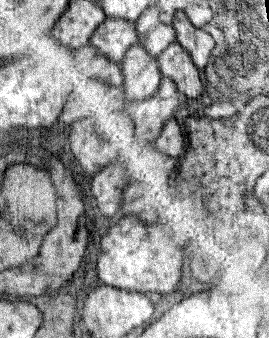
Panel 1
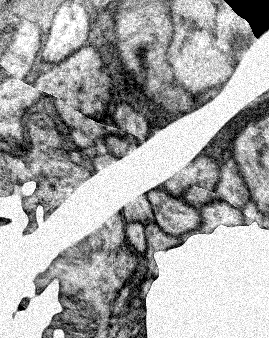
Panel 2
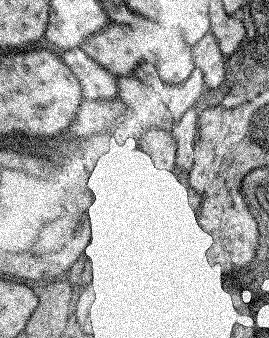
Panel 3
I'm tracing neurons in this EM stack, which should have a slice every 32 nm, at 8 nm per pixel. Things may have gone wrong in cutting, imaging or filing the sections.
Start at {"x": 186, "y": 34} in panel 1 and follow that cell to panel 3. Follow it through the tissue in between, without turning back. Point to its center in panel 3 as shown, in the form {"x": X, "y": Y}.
{"x": 228, "y": 31}

